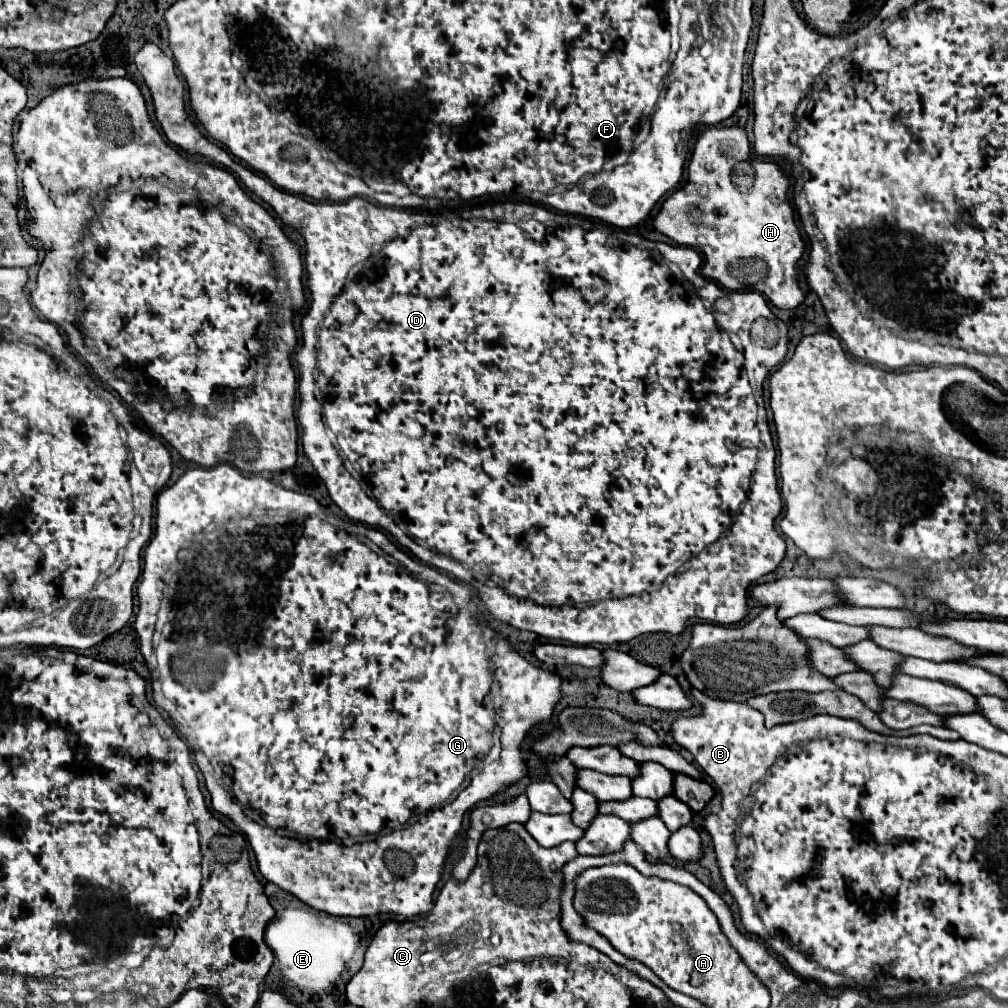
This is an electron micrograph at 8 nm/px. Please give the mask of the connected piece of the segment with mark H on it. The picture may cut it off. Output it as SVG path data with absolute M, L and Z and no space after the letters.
M705 127L697 135L687 165L685 185L663 201L653 227L677 245L701 249L707 259L705 275L721 287L729 291L757 291L767 295L767 299L779 309L795 309L805 301L797 275L797 263L805 253L805 241L795 225L795 211L789 205L789 185L789 175L777 161L757 159L751 155L747 131L743 127Z

